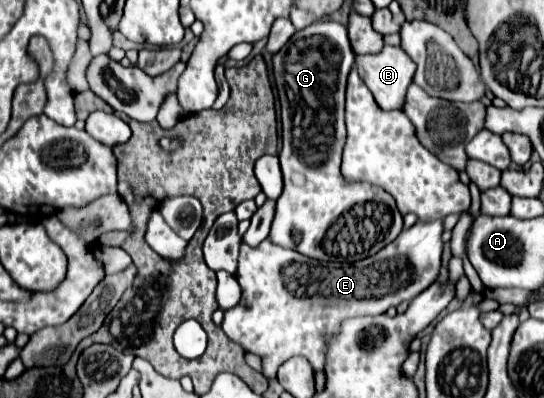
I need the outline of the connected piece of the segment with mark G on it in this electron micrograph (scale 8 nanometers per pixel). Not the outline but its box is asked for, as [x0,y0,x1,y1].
[270,21,402,261]

